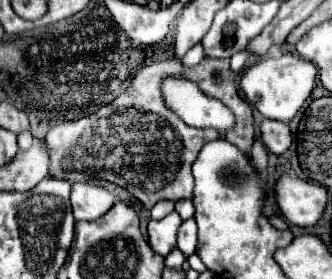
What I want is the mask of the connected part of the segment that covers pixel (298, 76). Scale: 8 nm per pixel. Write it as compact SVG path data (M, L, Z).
M284 54L280 58L262 58L244 70L240 78L240 90L244 100L254 106L264 118L290 122L294 114L302 108L306 98L310 96L316 84L316 68L308 60L292 54Z

